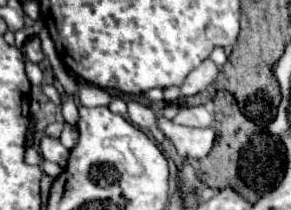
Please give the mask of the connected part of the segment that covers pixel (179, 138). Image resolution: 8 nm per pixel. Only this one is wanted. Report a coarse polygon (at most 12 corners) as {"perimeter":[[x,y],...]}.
{"perimeter":[[155,108],[159,130],[181,158],[211,152],[215,128],[177,126]]}

